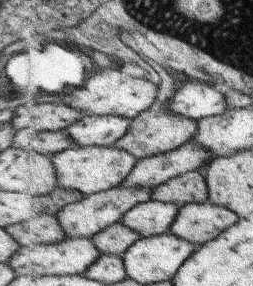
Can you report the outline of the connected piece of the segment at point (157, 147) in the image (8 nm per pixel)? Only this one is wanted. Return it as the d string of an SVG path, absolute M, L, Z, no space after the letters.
M137 50L137 53L139 53L141 59L159 73L159 77L161 77L161 83L158 85L159 93L157 93L157 99L151 108L145 112L141 112L141 115L132 118L132 124L130 125L128 134L117 141L114 146L133 153L140 161L144 157L173 151L173 149L178 149L181 145L190 141L198 133L199 121L169 110L170 100L177 90L173 77L161 65L146 57L140 50Z

